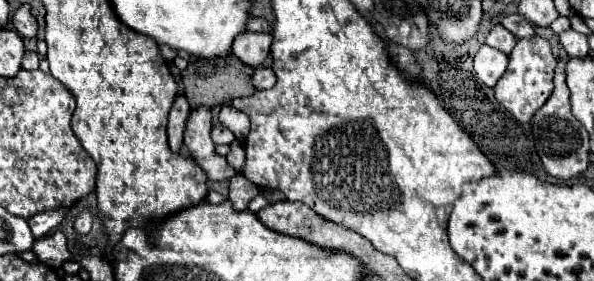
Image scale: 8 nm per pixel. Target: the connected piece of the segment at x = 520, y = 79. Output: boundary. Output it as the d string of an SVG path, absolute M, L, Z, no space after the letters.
M532 37L532 39L520 39L516 47L510 53L510 65L502 79L496 83L494 93L502 107L506 107L514 119L520 123L528 123L532 115L546 103L546 99L552 93L552 75L556 67L556 57L552 53L550 41L544 37Z

